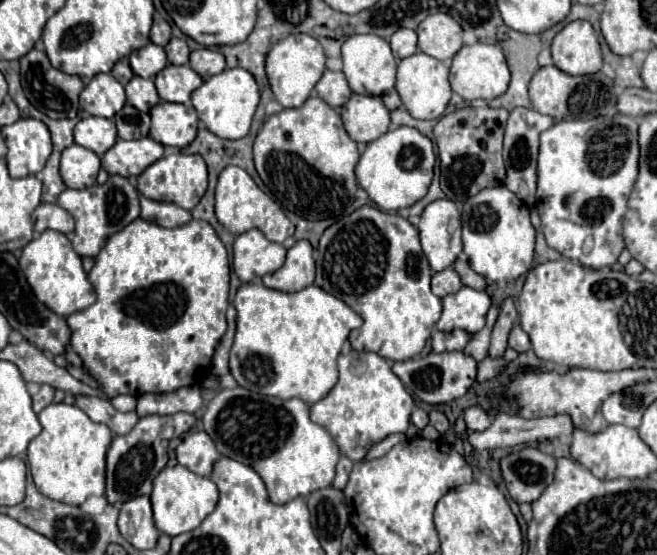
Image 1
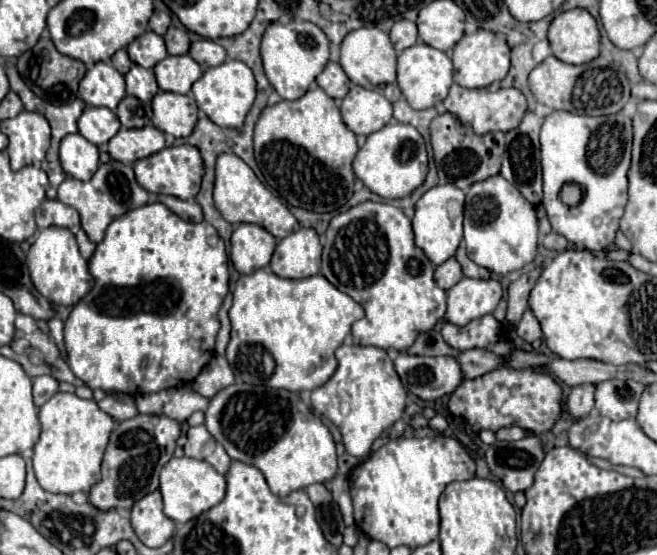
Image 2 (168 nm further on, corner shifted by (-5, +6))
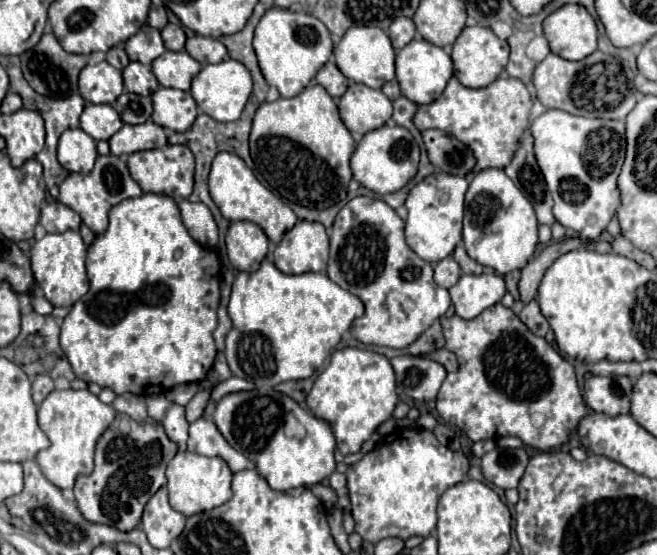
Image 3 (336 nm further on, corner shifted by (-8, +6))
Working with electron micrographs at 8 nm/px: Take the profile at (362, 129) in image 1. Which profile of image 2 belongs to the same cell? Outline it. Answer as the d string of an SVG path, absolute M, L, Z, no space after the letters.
M350 86L348 96L344 96L342 120L354 134L372 134L386 126L392 118L392 104L376 90L368 90L362 86Z

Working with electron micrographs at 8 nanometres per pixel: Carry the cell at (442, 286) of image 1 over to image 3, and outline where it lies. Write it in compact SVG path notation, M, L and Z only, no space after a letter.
M447 256L445 260L435 264L435 282L439 286L451 288L451 286L457 284L459 278L461 278L461 268L459 268L459 264L451 256Z

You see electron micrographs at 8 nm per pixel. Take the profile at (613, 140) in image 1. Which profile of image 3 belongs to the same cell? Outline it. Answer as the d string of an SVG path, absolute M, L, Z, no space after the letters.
M547 110L533 122L531 134L535 138L537 164L555 202L555 220L561 226L575 230L587 242L597 240L621 204L617 176L627 148L625 122L583 118L563 110Z

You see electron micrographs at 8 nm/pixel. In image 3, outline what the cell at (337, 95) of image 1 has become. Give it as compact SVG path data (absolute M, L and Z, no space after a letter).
M329 60L315 76L315 82L321 84L333 98L339 98L345 94L349 80L341 74L341 70L337 68L337 64L333 60Z

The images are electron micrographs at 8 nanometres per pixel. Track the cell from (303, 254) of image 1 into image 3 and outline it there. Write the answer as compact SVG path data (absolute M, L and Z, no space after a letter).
M297 222L273 252L275 266L285 274L323 272L329 258L329 238L319 222Z

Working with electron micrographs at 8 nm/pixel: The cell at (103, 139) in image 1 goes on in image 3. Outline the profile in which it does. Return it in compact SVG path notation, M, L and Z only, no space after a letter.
M87 104L81 114L81 128L97 142L109 140L121 126L119 114L107 104Z

